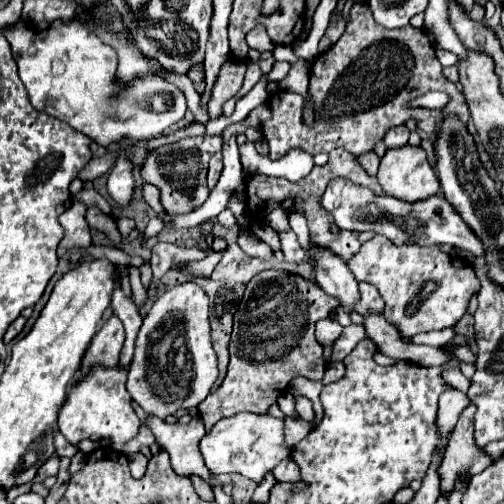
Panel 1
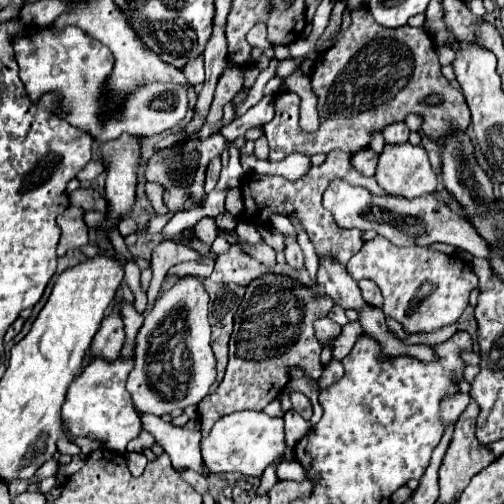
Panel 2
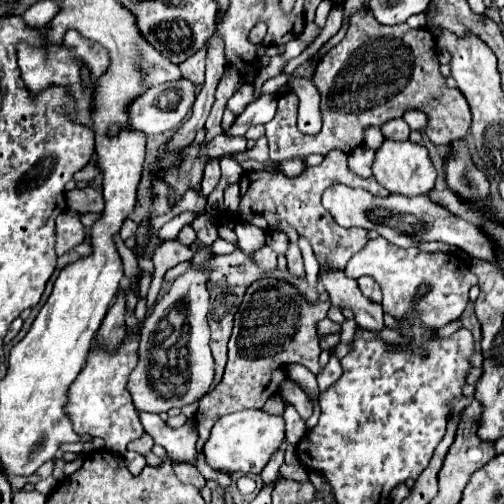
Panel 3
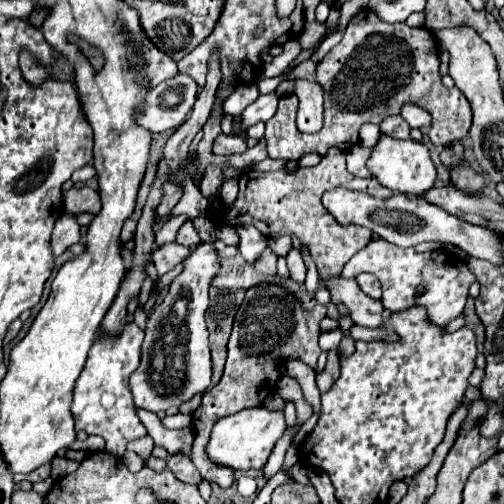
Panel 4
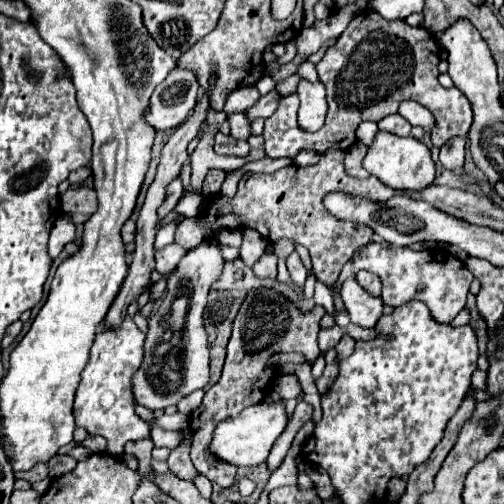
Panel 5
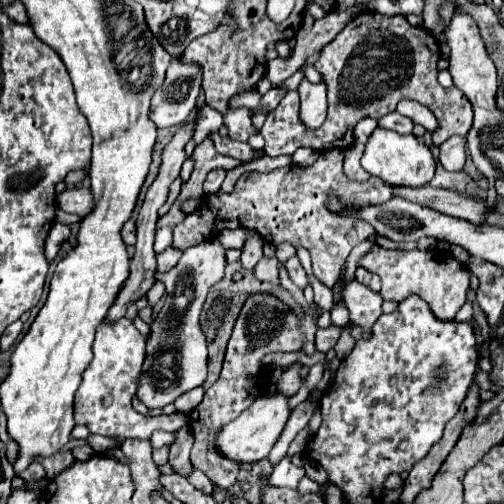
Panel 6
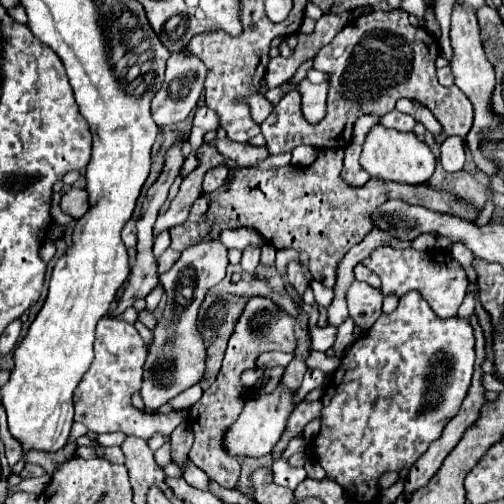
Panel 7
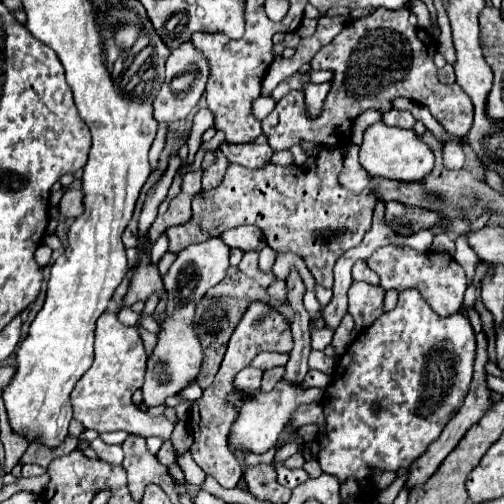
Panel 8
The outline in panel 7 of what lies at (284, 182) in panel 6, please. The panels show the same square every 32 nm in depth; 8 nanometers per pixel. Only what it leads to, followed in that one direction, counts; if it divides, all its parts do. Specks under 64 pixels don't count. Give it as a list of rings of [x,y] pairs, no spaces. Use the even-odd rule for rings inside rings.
[[[330,148],[320,150],[320,156],[308,168],[294,164],[276,170],[234,168],[236,174],[228,188],[220,186],[216,192],[204,194],[204,200],[200,196],[192,204],[186,222],[170,230],[172,248],[182,252],[192,244],[218,238],[226,228],[246,226],[258,230],[274,248],[290,246],[296,252],[308,252],[312,276],[326,288],[334,288],[340,260],[374,228],[368,220],[368,212],[374,208],[374,196],[342,180],[342,158],[342,148]]]

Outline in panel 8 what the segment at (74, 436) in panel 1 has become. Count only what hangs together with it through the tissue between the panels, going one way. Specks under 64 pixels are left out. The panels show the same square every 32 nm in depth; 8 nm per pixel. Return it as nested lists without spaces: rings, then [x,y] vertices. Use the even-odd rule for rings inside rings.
[[[104,312],[96,324],[96,356],[88,372],[78,380],[72,392],[74,418],[88,430],[114,432],[124,430],[134,436],[150,438],[160,436],[164,440],[172,434],[172,420],[166,416],[150,416],[132,404],[132,394],[142,386],[146,372],[146,350],[142,338],[134,326],[124,326],[114,312]]]

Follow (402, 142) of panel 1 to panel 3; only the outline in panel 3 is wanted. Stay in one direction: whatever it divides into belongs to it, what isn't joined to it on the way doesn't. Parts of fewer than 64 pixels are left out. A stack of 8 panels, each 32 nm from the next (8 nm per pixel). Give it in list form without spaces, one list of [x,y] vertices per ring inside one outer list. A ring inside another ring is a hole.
[[[400,118],[400,120],[390,120],[382,126],[382,134],[386,140],[394,140],[394,142],[402,142],[402,140],[408,140],[408,134],[410,134],[410,128],[408,124]]]

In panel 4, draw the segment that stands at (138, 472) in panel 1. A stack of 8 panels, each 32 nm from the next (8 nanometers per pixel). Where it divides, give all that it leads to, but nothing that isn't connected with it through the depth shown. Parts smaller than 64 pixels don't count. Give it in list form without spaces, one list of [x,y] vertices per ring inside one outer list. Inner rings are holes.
[[[126,452],[124,456],[122,456],[122,460],[124,460],[124,464],[128,466],[128,470],[130,472],[140,472],[142,468],[144,468],[144,460],[140,460],[140,456],[136,456],[134,452]]]

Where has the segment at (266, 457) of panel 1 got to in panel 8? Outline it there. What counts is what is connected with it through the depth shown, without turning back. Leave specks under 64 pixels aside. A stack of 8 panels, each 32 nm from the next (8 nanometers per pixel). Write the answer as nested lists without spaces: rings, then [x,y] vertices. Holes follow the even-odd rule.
[[[280,380],[276,384],[276,388],[268,394],[256,392],[254,396],[250,396],[240,410],[238,420],[232,424],[232,430],[228,434],[228,442],[232,452],[252,452],[252,454],[264,454],[270,448],[276,446],[282,430],[286,428],[292,412],[300,406],[300,404],[310,404],[310,402],[320,402],[322,400],[322,390],[318,388],[310,388],[310,390],[302,390],[300,386],[292,386],[286,380]]]

